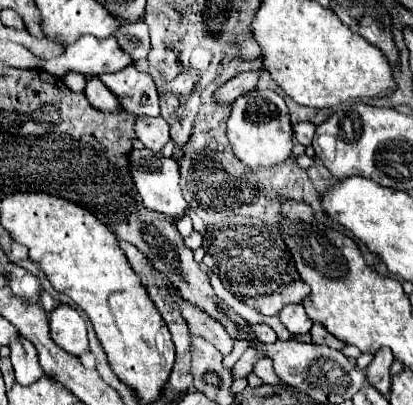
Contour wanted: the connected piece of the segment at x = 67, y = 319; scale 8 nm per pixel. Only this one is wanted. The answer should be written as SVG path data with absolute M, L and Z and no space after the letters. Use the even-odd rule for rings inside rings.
M59 304L49 314L49 324L51 324L51 338L63 350L67 350L73 356L81 356L89 352L87 322L75 308L67 304Z

